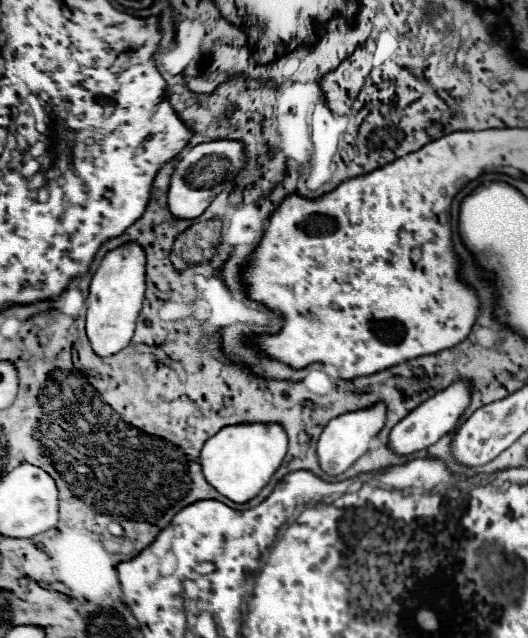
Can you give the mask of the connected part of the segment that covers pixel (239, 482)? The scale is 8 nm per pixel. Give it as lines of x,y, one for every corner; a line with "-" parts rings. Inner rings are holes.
241,422
223,426
215,436
211,436
201,450
201,466
205,480
217,488
225,498
243,504
259,494
259,490
271,480
273,472
279,468
287,452
287,434
279,422
259,424

